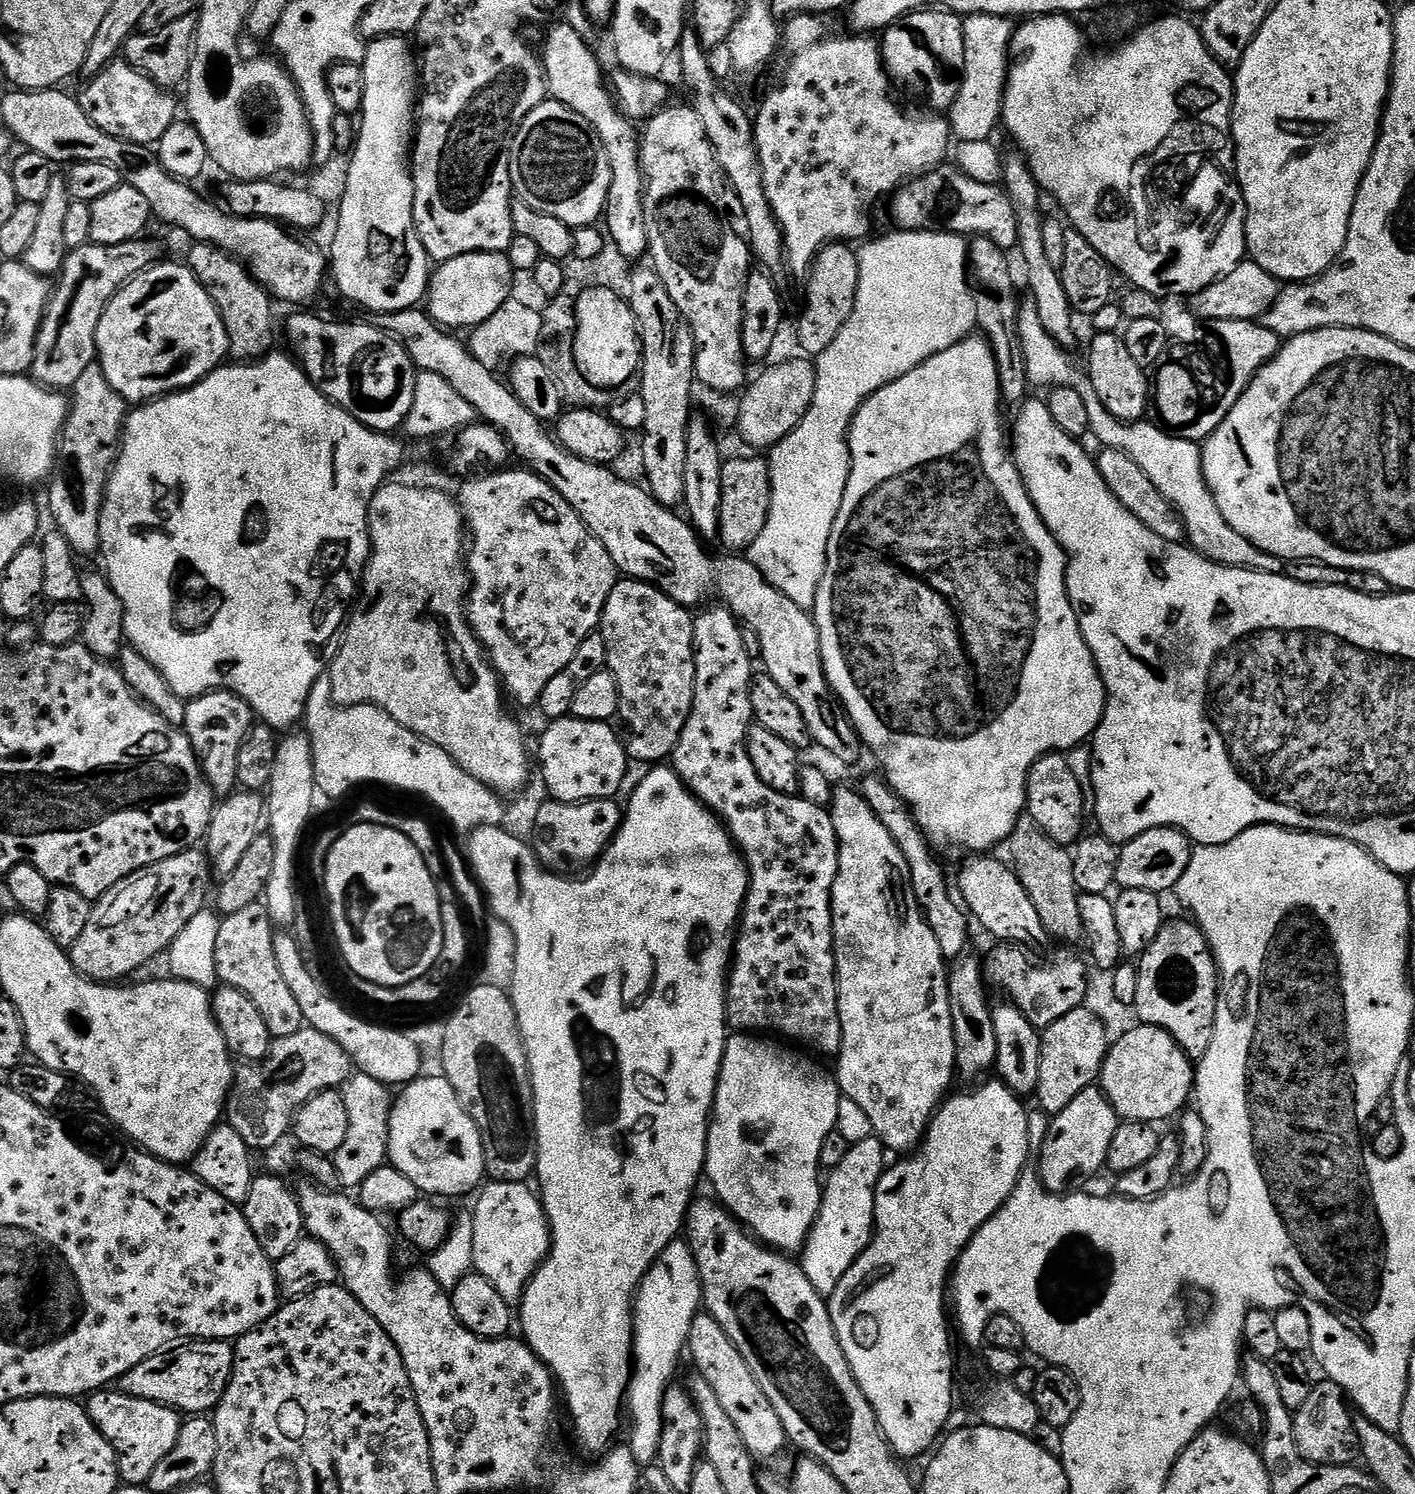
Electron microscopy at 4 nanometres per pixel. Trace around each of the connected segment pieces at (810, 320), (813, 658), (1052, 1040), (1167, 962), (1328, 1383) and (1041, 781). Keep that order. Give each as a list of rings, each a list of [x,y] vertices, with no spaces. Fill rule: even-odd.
[[[847,243],[825,244],[823,250],[816,255],[816,261],[806,273],[808,293],[804,300],[808,305],[804,308],[804,317],[796,328],[796,340],[805,357],[815,358],[838,338],[838,330],[846,326],[846,318],[854,310],[854,302],[858,294],[858,255],[851,252]]]
[[[419,307],[407,308],[401,312],[386,312],[375,317],[374,323],[377,328],[388,333],[410,354],[420,372],[429,372],[436,376],[437,381],[449,384],[474,411],[483,423],[490,424],[498,429],[504,439],[508,441],[508,447],[513,453],[516,452],[525,460],[527,467],[536,475],[550,485],[558,495],[565,500],[571,508],[582,518],[582,522],[606,546],[610,558],[614,558],[617,569],[625,577],[634,580],[644,580],[648,584],[659,586],[663,592],[674,602],[678,602],[683,608],[695,609],[695,604],[703,596],[717,596],[721,605],[727,606],[737,621],[743,622],[747,627],[753,628],[760,639],[759,659],[764,660],[763,671],[774,682],[778,682],[779,688],[802,710],[802,718],[806,718],[806,730],[810,730],[812,744],[820,747],[822,751],[829,752],[836,760],[844,764],[852,764],[862,753],[860,735],[856,733],[856,727],[848,719],[840,700],[833,692],[830,682],[824,673],[824,663],[820,653],[820,635],[816,629],[815,619],[810,615],[809,609],[798,606],[798,602],[790,602],[786,594],[782,594],[754,566],[752,561],[740,554],[724,554],[728,556],[711,556],[705,545],[696,534],[696,529],[683,515],[677,514],[673,509],[659,504],[648,491],[647,487],[636,484],[627,484],[619,480],[612,473],[611,467],[597,464],[590,460],[583,460],[570,450],[566,450],[556,439],[551,431],[546,429],[545,421],[539,420],[518,398],[513,394],[511,387],[503,379],[500,380],[488,369],[489,365],[479,360],[476,353],[472,351],[467,343],[459,340],[459,335],[445,330],[435,323],[427,311]]]
[[[1085,1007],[1066,1014],[1066,1018],[1058,1018],[1058,1022],[1043,1029],[1040,1045],[1042,1066],[1034,1100],[1040,1103],[1037,1104],[1039,1111],[1054,1117],[1066,1110],[1066,1106],[1070,1106],[1070,1102],[1074,1102],[1082,1090],[1093,1087],[1099,1081],[1110,1045],[1102,1022]]]
[[[1169,919],[1158,938],[1150,942],[1150,946],[1138,960],[1138,994],[1134,1007],[1139,1019],[1170,1034],[1189,1060],[1199,1062],[1206,1050],[1210,1050],[1210,1038],[1214,1034],[1216,1021],[1216,1000],[1219,996],[1220,978],[1207,938],[1191,919]]]
[[[1327,1378],[1321,1381],[1321,1384],[1313,1383],[1310,1398],[1306,1398],[1306,1402],[1302,1402],[1302,1406],[1295,1409],[1292,1425],[1296,1445],[1302,1458],[1315,1464],[1338,1466],[1353,1463],[1357,1459],[1360,1443],[1354,1430],[1354,1412],[1350,1407],[1350,1400],[1334,1381]]]
[[[1049,754],[1047,756],[1041,756],[1039,760],[1037,760],[1036,765],[1032,767],[1030,770],[1030,774],[1028,775],[1028,799],[1026,801],[1026,812],[1032,816],[1034,822],[1037,823],[1038,827],[1040,827],[1041,831],[1045,833],[1050,839],[1053,840],[1058,845],[1063,846],[1072,846],[1075,845],[1076,841],[1080,839],[1081,836],[1085,835],[1086,828],[1084,828],[1084,792],[1086,796],[1086,788],[1080,785],[1080,780],[1076,777],[1076,772],[1074,769],[1068,765],[1069,757],[1064,754]]]

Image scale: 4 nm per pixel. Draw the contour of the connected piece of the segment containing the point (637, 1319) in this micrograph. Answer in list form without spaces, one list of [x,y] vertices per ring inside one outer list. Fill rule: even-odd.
[[[678,1238],[666,1246],[666,1250],[650,1266],[646,1278],[640,1284],[634,1301],[632,1313],[632,1354],[634,1367],[632,1381],[628,1384],[626,1393],[626,1412],[632,1415],[632,1437],[626,1440],[626,1447],[634,1454],[634,1462],[641,1466],[656,1464],[656,1455],[662,1442],[662,1398],[666,1390],[673,1387],[676,1367],[680,1364],[680,1355],[685,1355],[688,1346],[688,1335],[694,1318],[701,1315],[704,1291],[700,1289],[698,1262],[692,1253],[687,1239]]]

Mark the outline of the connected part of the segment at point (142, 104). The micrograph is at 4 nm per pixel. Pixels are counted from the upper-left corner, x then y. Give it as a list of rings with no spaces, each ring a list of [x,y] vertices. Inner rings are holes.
[[[117,58],[107,64],[99,76],[87,81],[78,99],[86,118],[106,134],[114,138],[124,138],[135,144],[159,145],[162,134],[176,123],[176,100],[171,91],[154,83],[144,72],[132,67],[127,60]]]

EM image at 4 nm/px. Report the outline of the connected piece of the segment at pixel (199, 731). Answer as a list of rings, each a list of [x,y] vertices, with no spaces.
[[[223,690],[198,696],[195,700],[187,701],[187,705],[182,727],[190,738],[200,769],[208,779],[213,793],[223,798],[237,787],[238,750],[242,750],[242,742],[254,727],[253,710],[242,697]]]

